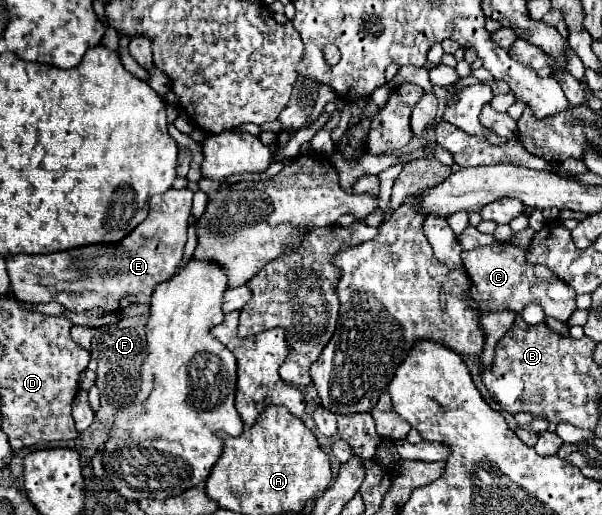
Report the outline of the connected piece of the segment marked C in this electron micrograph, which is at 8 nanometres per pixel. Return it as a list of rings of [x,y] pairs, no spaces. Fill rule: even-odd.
[[[493,243],[489,247],[479,247],[461,253],[463,267],[471,279],[471,299],[479,303],[481,311],[515,311],[521,313],[527,303],[537,303],[543,307],[545,315],[559,321],[567,321],[575,311],[575,291],[567,287],[555,273],[547,267],[531,265],[527,261],[527,251],[513,243]]]

